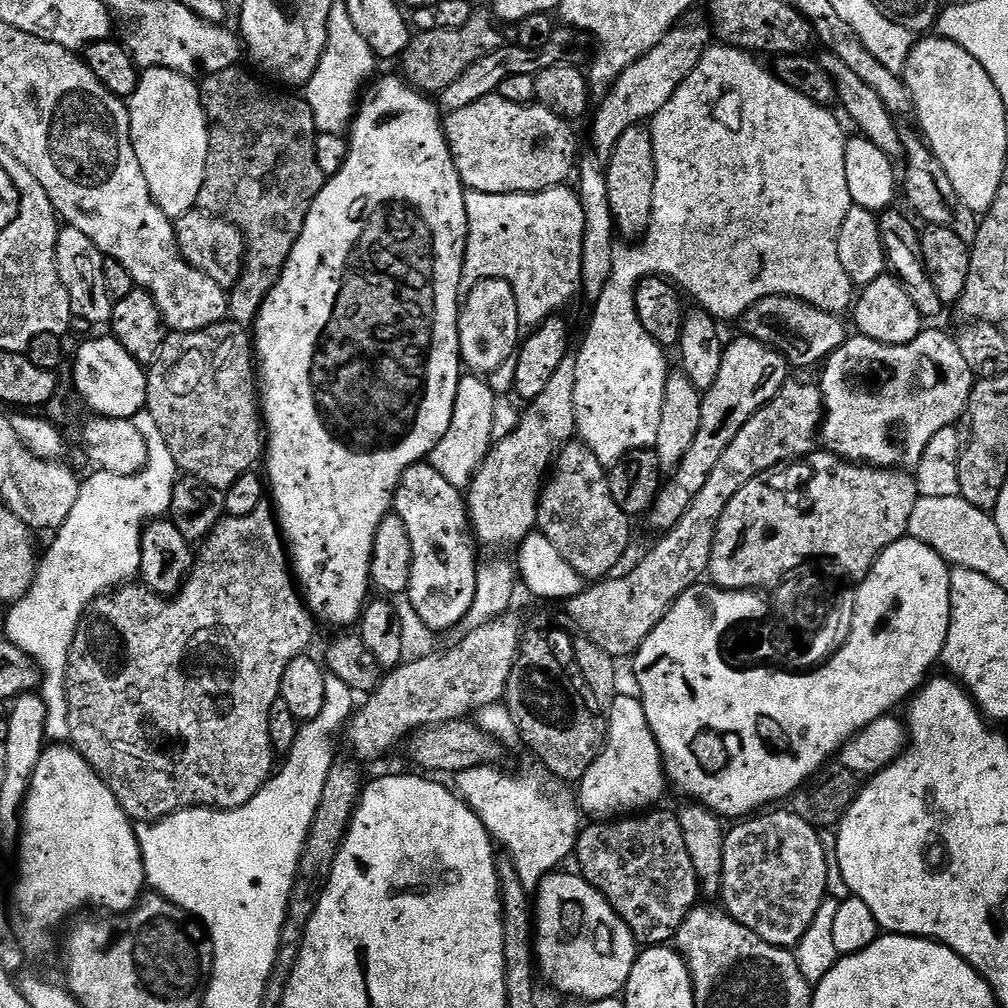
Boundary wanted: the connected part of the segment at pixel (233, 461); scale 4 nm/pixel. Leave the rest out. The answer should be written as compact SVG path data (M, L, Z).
M225 322L215 324L206 330L198 332L172 332L165 335L164 344L160 347L159 354L147 369L148 373L148 402L146 411L154 414L154 422L158 422L158 430L162 430L162 438L166 438L166 446L170 446L170 454L174 454L177 469L184 476L193 476L196 480L206 482L210 486L226 490L242 478L242 474L253 471L256 463L261 463L262 453L266 448L266 432L262 427L262 413L258 403L258 369L254 359L254 340L249 329L242 324Z

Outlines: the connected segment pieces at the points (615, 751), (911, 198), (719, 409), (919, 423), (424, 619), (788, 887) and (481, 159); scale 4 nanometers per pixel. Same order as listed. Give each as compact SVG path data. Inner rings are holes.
M617 695L608 710L608 739L598 758L578 782L581 813L596 822L628 818L651 809L664 796L666 777L660 747L646 722L646 710L635 695Z
M904 130L900 133L904 147L902 196L908 199L909 206L925 220L923 222L925 225L942 226L946 230L954 230L954 234L958 234L958 238L962 238L971 246L976 240L977 213L972 212L970 206L961 202L957 192L954 191L954 185L946 175L946 170L942 170L942 162L938 162L938 158L934 158L934 154L928 149L923 139L915 131L912 132Z
M743 334L737 335L737 337L733 344L731 341L724 349L722 370L718 370L718 379L714 382L714 386L710 386L710 390L703 393L702 426L698 426L698 435L694 437L694 443L690 445L690 450L686 450L686 458L682 458L676 471L663 481L660 492L657 494L655 502L652 503L652 508L646 514L646 521L648 520L650 527L657 528L657 533L663 534L670 531L678 522L678 518L682 518L682 514L686 514L690 502L694 502L694 494L698 494L698 490L702 490L702 485L706 482L708 475L713 472L718 458L722 458L726 446L730 446L730 442L734 442L734 438L738 438L738 430L742 430L742 426L746 426L746 422L750 422L750 418L754 418L754 414L758 414L758 410L762 406L770 403L778 394L781 386L789 379L790 365L784 359L783 352L776 352L762 342L752 340Z
M921 331L914 342L905 344L883 344L874 342L870 338L859 334L849 335L843 346L834 350L828 355L828 359L823 361L822 369L824 373L818 379L820 397L824 400L824 419L822 421L822 444L827 451L837 455L841 460L847 460L853 464L862 464L873 468L890 468L893 470L914 470L922 462L922 454L926 454L926 446L930 446L930 438L938 434L938 430L946 430L953 427L956 419L965 415L968 407L968 399L972 393L974 377L970 366L966 363L966 358L962 358L959 339L955 335L947 336L944 332Z
M421 462L410 466L402 474L392 506L395 516L402 518L406 534L410 534L412 565L406 601L412 607L413 614L432 632L448 632L460 623L463 625L474 606L476 587L480 584L478 567L476 568L478 544L473 536L472 522L468 519L465 493L450 486L450 482L446 482L446 478L442 478L442 474L438 474L438 470L434 470L431 463Z
M780 810L741 819L727 829L720 890L729 916L770 946L792 950L810 930L810 922L828 896L826 850L822 850L820 832L810 822L802 822L791 810L776 811Z
M498 94L478 98L478 102L470 102L470 106L465 106L462 110L454 110L447 113L442 120L444 126L444 137L448 143L448 149L452 155L454 166L460 175L460 181L464 183L465 189L470 192L481 192L482 194L514 194L515 192L541 192L547 188L558 188L565 183L568 175L573 175L574 169L578 164L576 156L576 136L572 133L573 125L564 120L561 116L555 116L549 108L543 108L538 103L519 104L518 102L506 102Z

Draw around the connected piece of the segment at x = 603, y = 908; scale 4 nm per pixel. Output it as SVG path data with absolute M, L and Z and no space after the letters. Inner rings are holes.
M557 870L552 875L545 877L534 892L534 957L538 965L539 975L568 998L572 996L571 998L576 1000L611 1000L619 997L623 993L624 987L628 985L630 970L634 970L634 962L638 955L637 938L630 930L630 926L626 926L626 922L622 922L622 918L610 906L610 902L606 902L602 893L594 890L594 886L590 886L590 882L586 882L583 876L579 874L571 876L570 873L564 871Z

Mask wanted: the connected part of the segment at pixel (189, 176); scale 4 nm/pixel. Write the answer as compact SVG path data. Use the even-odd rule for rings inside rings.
M145 68L134 94L127 97L126 103L134 154L138 154L138 166L142 166L142 174L146 174L146 186L150 186L154 202L170 217L185 216L197 207L202 178L206 174L208 119L200 101L200 84L193 77L183 76L169 68Z

